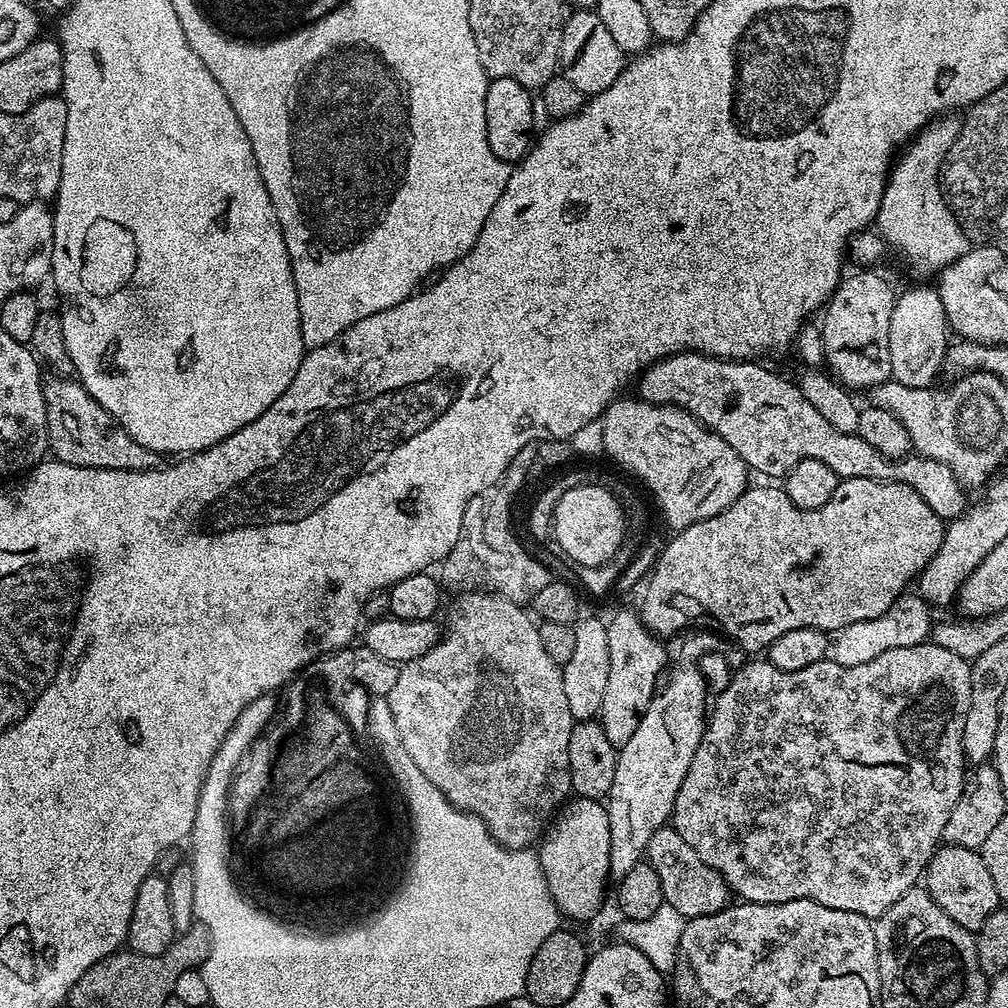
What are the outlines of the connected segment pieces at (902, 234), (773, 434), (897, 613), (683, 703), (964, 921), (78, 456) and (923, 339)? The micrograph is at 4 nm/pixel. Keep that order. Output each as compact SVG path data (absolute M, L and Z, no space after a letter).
M955 115L939 117L907 145L908 153L895 161L884 182L875 227L889 249L897 248L910 263L920 268L939 270L950 266L958 257L965 256L970 247L968 236L964 233L965 225L956 219L956 213L948 207L940 183L942 165L948 159L948 147L959 135L960 124Z
M676 352L672 356L667 356L664 360L654 362L648 368L645 368L638 377L638 385L640 384L639 399L649 400L651 404L670 404L673 408L683 408L689 412L693 418L699 423L707 426L714 434L718 434L718 438L722 438L722 442L726 442L726 446L730 446L730 450L734 450L734 454L738 454L738 458L742 458L742 462L748 465L753 473L761 472L764 476L780 476L787 477L790 470L794 470L794 466L798 466L798 462L803 460L817 460L826 466L830 466L830 470L834 470L834 474L839 476L841 480L849 480L850 478L870 478L871 480L889 480L891 484L905 484L910 486L910 490L914 490L914 494L918 494L918 498L922 498L922 502L926 502L926 506L930 506L930 510L934 510L934 514L938 514L941 520L947 522L956 520L964 513L968 507L970 500L966 498L966 489L963 484L958 482L958 478L954 478L954 470L950 470L950 466L946 466L942 462L934 458L926 458L919 454L909 454L907 456L899 456L898 459L892 460L886 454L874 450L874 446L870 446L870 442L866 442L866 438L862 438L856 432L843 432L842 430L834 430L834 426L830 426L830 422L826 422L826 418L822 418L822 414L818 414L818 410L814 410L814 406L806 399L806 394L802 394L799 383L787 380L784 376L779 376L776 372L771 372L768 368L763 368L763 363L753 362L751 360L719 360L717 356L703 356L700 352Z
M901 593L886 610L885 614L866 622L854 622L837 632L835 638L829 645L828 658L838 665L858 666L863 662L870 662L879 654L885 653L888 649L901 649L907 646L916 646L925 643L931 637L934 627L932 620L932 608L919 593Z
M684 664L669 678L668 685L666 684L667 680L648 703L646 714L642 714L642 722L638 722L638 730L634 730L630 742L619 745L616 754L614 786L610 786L606 797L610 818L610 876L616 882L630 874L634 866L641 864L645 859L650 838L671 821L682 778L686 778L686 770L690 770L690 762L702 742L706 705L709 703L708 692L704 689L703 674L694 665Z
M953 844L937 848L926 869L926 891L950 918L954 918L954 922L958 922L958 926L973 934L1001 907L998 890L994 890L994 878L990 878L990 870L986 870L986 862L975 848Z
M50 378L44 380L44 405L48 423L48 447L55 459L79 468L105 468L106 470L150 470L161 467L162 456L146 446L134 442L130 434L113 420L105 408L98 406L76 378Z
M935 287L908 288L896 298L894 314L890 314L890 370L892 379L902 382L902 386L927 388L937 383L936 375L945 367L950 343L950 329L942 298Z

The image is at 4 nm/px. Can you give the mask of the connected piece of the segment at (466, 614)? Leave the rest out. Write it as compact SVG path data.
M460 592L457 597L448 608L448 625L443 625L440 641L426 654L422 654L422 658L414 658L414 662L401 667L398 682L394 682L394 690L390 690L387 697L390 714L402 738L402 746L406 746L406 754L418 762L418 770L422 770L422 774L426 774L426 778L430 778L430 782L442 790L442 794L453 806L469 812L471 816L477 816L488 827L493 840L502 847L531 849L541 839L546 825L572 792L570 730L574 721L562 687L562 668L554 662L554 658L550 658L550 654L546 654L537 621L521 605L504 596L497 596L495 592Z

